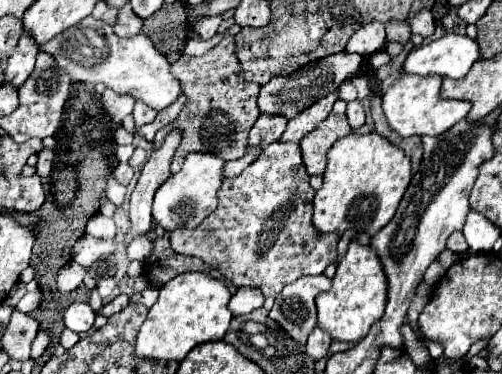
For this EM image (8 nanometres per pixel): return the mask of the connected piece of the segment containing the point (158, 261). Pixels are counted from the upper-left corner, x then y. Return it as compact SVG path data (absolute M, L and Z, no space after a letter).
M168 230L164 232L162 238L156 238L152 242L152 252L146 256L144 260L144 276L146 280L150 282L150 286L162 286L166 284L168 280L172 280L176 274L184 274L184 272L190 272L190 270L198 270L198 272L204 272L212 278L218 278L218 280L224 280L226 286L230 288L230 292L234 294L234 284L224 278L218 270L206 266L202 260L198 258L192 258L192 256L182 256L178 252L174 252L168 244Z

